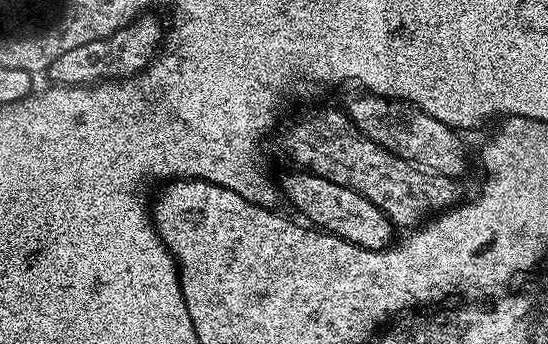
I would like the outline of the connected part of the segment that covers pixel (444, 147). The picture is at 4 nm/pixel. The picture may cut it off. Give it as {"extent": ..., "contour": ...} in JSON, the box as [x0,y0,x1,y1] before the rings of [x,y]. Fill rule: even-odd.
{"extent":[346,91,468,179],"contour":[[[360,91],[357,94],[357,97],[349,99],[348,105],[346,104],[346,112],[358,127],[358,131],[362,131],[362,135],[366,135],[366,139],[370,139],[374,143],[378,143],[378,147],[398,155],[398,159],[408,161],[416,168],[426,169],[430,173],[441,173],[444,177],[460,179],[460,176],[467,171],[468,157],[464,154],[464,145],[460,142],[461,134],[457,130],[434,119],[434,115],[426,115],[426,111],[422,111],[416,105],[411,105],[408,101],[399,101],[393,97],[383,97],[367,91]]]}

